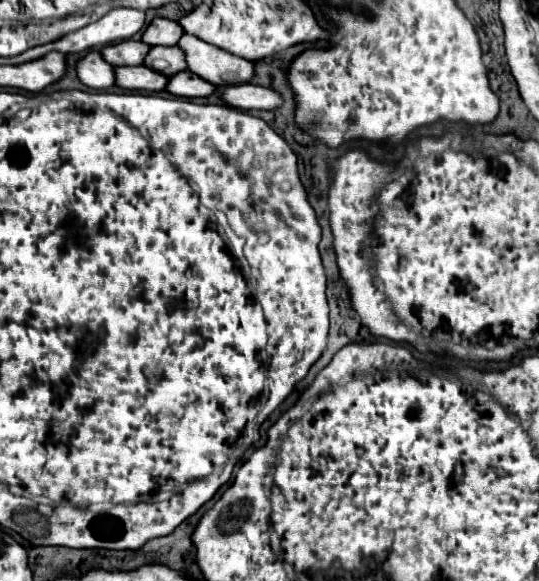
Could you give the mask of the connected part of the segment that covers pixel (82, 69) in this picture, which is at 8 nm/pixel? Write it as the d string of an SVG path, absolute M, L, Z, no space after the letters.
M89 52L89 56L77 64L77 74L89 88L105 90L115 86L115 66L105 62L105 58L97 52Z

